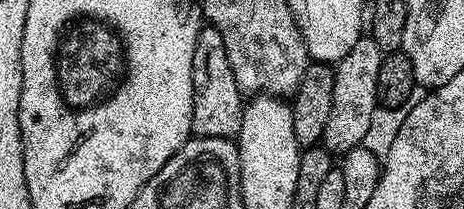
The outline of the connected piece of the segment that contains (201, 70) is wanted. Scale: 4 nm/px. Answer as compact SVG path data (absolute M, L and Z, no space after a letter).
M209 24L198 33L198 47L192 56L192 104L191 131L199 138L237 139L242 123L244 95L232 76L232 64L228 64L228 52L224 52L224 36Z

